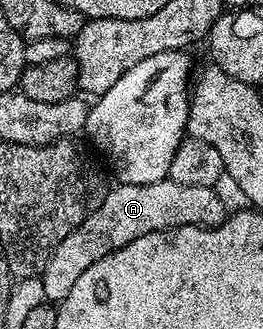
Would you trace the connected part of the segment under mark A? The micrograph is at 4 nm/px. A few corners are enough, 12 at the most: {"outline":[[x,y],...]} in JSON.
{"outline":[[170,179],[108,188],[53,251],[41,280],[58,303],[141,235],[212,229],[215,187]]}

